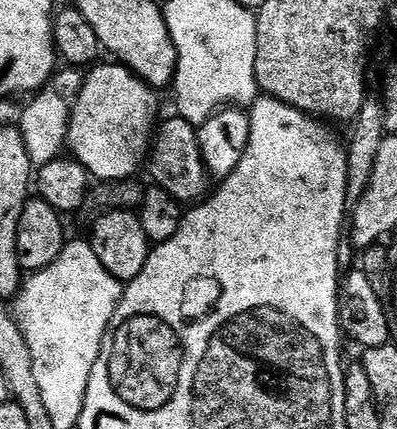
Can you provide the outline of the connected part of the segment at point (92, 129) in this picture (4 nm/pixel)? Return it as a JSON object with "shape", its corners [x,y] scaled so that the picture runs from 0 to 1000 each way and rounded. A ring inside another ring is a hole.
{"shape":[[[239,154],[229,175],[209,182],[202,217],[184,233],[171,352],[239,420],[325,417],[350,406],[348,387],[373,371],[373,345],[403,277],[388,224],[395,219],[325,156],[257,154]]]}

